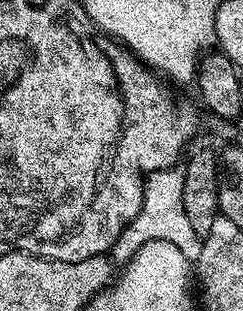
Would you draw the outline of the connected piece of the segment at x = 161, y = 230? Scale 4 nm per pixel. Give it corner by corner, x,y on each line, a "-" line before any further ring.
180,168
169,170
156,170
149,173
144,180
144,199
142,200
141,211
138,212
126,229
118,236
118,240
112,245
110,258
113,263
123,264
129,262
142,248
142,244
162,240
169,242
182,252
190,260
195,260
200,254
201,235
190,228
190,220
182,208
182,184
184,183
184,172

